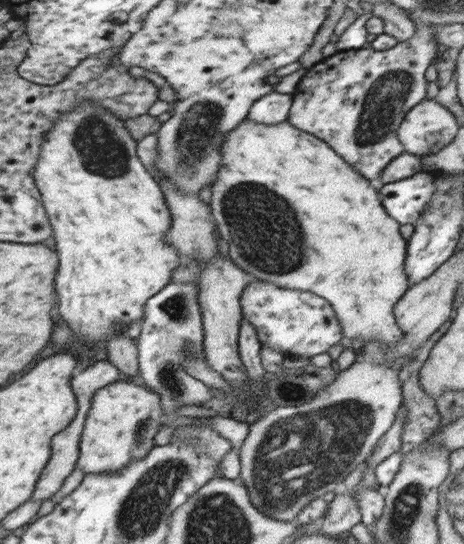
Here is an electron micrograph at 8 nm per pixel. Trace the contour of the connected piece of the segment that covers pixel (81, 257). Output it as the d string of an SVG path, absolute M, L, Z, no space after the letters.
M81 102L72 107L72 110L59 116L58 120L44 133L34 169L34 182L40 191L43 207L46 209L53 229L55 249L57 249L57 255L59 255L59 269L57 269L57 277L55 277L55 285L57 285L55 291L59 295L59 315L69 323L69 327L75 333L79 333L83 337L83 341L87 345L104 344L113 335L125 334L133 321L144 317L146 302L170 283L173 270L177 269L177 265L179 265L178 251L162 240L164 233L171 227L172 219L169 208L164 200L160 184L138 158L137 144L138 141L125 128L124 121L120 120L113 112L97 104Z

